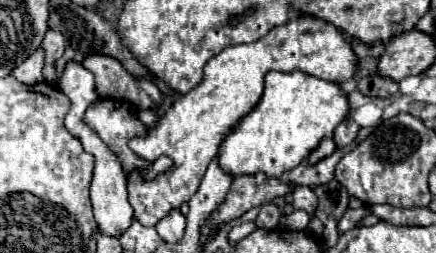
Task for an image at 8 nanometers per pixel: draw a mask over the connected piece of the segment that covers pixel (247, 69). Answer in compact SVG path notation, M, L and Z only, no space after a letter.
M292 17L286 25L274 27L268 35L254 43L222 49L206 63L204 77L192 91L180 95L172 107L158 117L156 125L146 129L144 135L130 139L128 147L140 159L154 163L158 157L166 155L174 161L168 171L156 175L152 181L144 179L142 169L128 173L128 201L134 209L134 219L142 225L156 225L172 209L180 209L182 203L190 201L190 197L198 191L208 163L218 155L222 135L226 135L226 131L230 131L230 127L234 127L234 123L238 123L238 119L242 119L242 115L258 103L266 71L302 71L324 81L346 83L354 75L356 63L358 59L340 29L322 19L308 17Z

